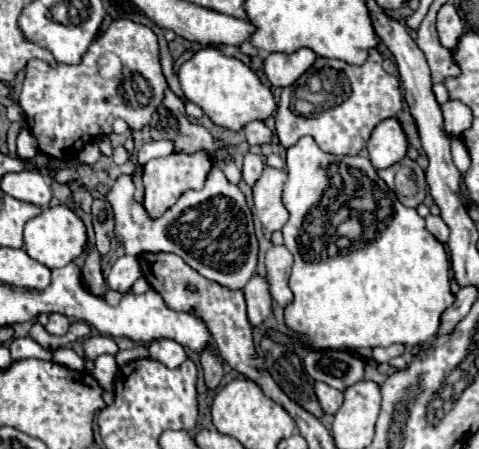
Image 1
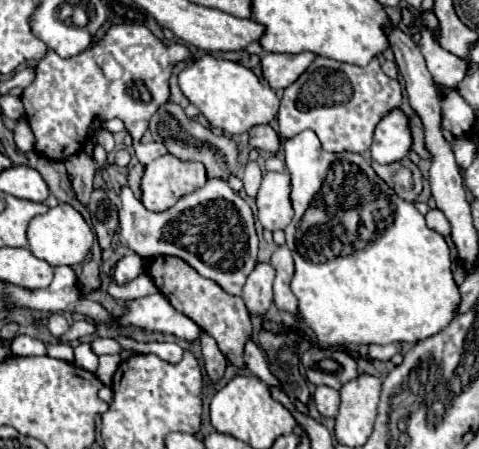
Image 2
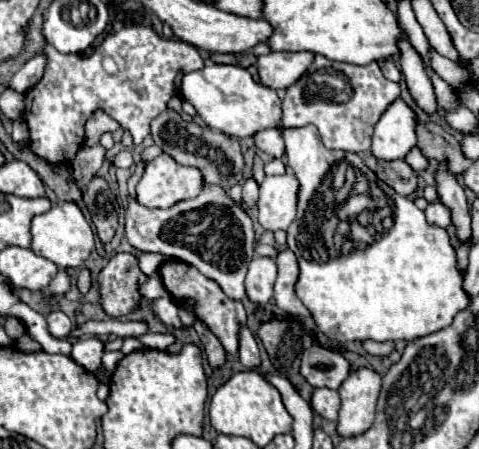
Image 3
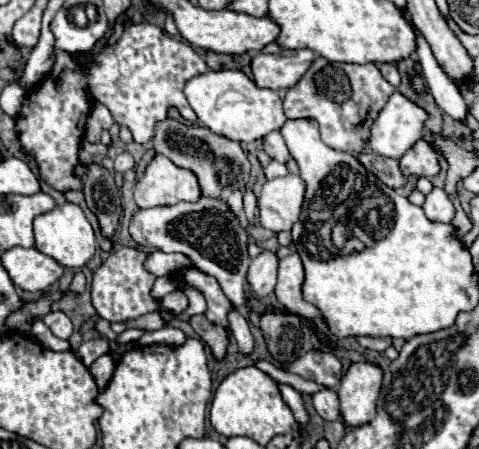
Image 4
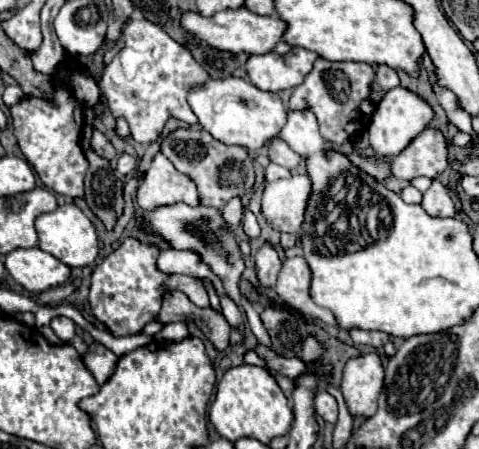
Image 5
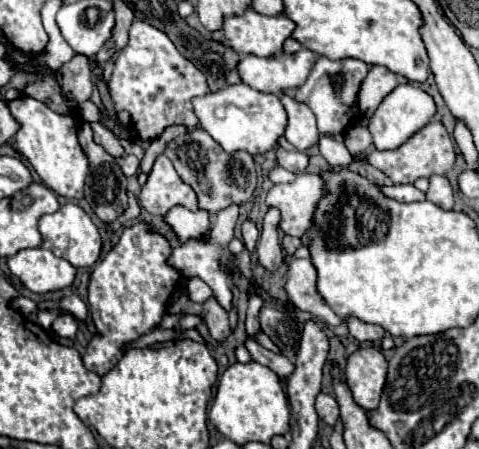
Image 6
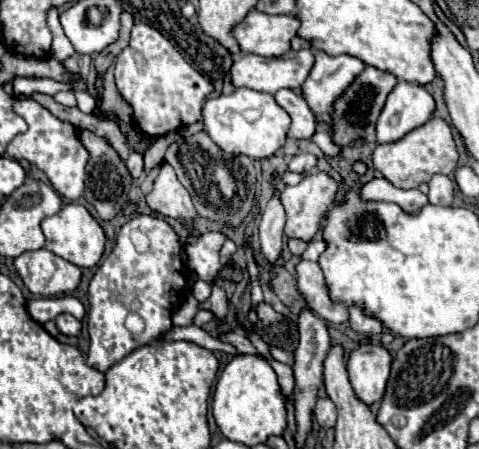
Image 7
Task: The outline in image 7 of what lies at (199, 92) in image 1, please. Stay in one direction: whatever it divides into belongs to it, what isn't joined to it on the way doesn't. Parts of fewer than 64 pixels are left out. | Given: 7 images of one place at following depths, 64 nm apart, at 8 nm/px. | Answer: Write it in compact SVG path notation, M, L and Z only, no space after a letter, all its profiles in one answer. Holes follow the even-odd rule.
M236 88L230 96L218 96L204 102L204 130L228 154L244 154L252 160L274 156L286 142L290 116L276 104L272 94L250 88Z

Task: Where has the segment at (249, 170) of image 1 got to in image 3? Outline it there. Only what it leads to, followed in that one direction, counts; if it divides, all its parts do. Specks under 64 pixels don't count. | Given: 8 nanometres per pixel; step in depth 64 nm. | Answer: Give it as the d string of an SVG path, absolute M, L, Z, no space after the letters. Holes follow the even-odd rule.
M250 178L250 180L246 180L246 182L244 182L242 202L244 202L244 208L246 208L246 210L248 210L248 208L252 208L252 206L256 206L256 202L258 202L258 186L256 186L254 178Z

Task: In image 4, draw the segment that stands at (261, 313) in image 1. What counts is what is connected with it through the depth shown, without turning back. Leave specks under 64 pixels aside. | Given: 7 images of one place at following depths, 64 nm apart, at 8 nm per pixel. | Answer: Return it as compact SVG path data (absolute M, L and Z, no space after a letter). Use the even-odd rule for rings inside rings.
M262 252L258 254L248 268L248 284L250 290L262 298L270 294L276 286L276 272L278 272L278 256L272 252Z

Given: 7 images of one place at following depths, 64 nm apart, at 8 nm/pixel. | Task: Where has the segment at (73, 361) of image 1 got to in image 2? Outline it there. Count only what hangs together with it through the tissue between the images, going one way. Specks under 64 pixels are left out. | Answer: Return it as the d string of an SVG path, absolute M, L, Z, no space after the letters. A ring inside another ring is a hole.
M46 342L46 350L52 358L60 358L60 360L66 360L66 362L74 360L72 346L68 342Z

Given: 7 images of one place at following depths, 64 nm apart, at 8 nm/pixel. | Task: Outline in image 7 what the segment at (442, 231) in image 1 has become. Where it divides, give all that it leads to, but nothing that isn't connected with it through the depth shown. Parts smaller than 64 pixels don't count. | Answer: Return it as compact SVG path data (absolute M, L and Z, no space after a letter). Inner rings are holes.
M436 174L430 180L430 192L428 192L428 200L434 206L450 206L452 198L454 198L454 184L448 176Z

